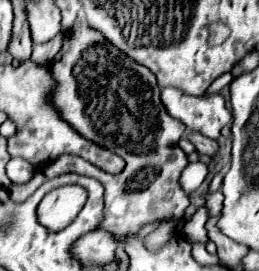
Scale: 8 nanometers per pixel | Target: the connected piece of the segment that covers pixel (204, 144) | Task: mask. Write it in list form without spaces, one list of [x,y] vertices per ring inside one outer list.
[[[188,133],[186,137],[188,137],[188,139],[194,143],[194,147],[196,147],[196,151],[198,151],[200,155],[206,155],[206,157],[214,157],[214,155],[218,153],[218,143],[216,143],[214,139],[202,137],[200,133]]]

